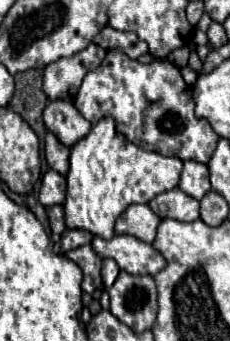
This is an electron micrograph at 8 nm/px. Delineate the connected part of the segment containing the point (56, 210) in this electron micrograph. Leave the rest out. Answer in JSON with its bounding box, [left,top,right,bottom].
[48,205,66,235]

